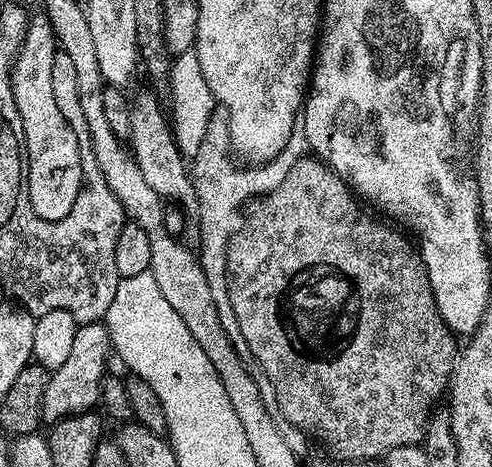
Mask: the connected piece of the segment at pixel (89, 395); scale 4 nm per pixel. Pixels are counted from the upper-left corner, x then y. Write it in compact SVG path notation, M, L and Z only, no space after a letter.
M105 321L88 322L79 325L69 355L60 364L60 368L50 371L48 388L44 388L42 421L53 424L73 414L83 414L85 410L94 410L102 397L102 379L108 373L106 357L111 357L110 333Z

